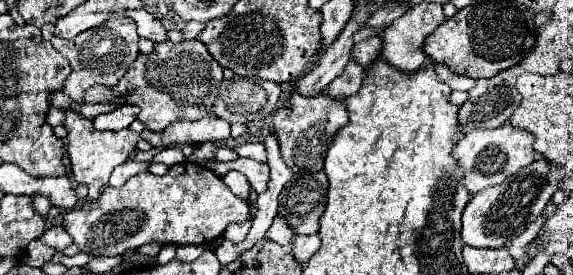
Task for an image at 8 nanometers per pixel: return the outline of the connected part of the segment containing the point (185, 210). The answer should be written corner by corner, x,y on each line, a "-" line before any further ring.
182,162
172,166
164,176
138,174
122,188
106,186
100,198
84,202
78,210
64,216
68,234
80,252
98,256
120,256
146,242
160,244
208,244
220,238
230,222
244,222
248,216
246,202
202,164

